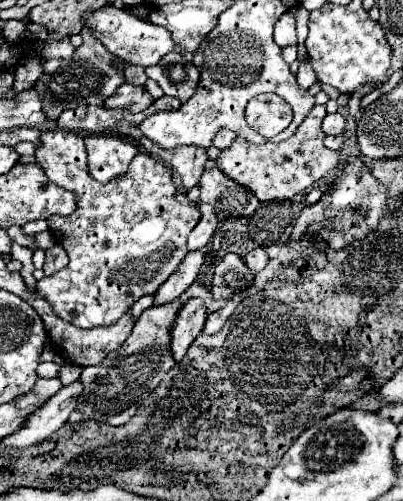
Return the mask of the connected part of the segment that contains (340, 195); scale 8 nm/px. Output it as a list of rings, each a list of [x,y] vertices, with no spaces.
[[[351,159],[345,171],[337,177],[335,189],[325,191],[315,205],[307,205],[291,233],[291,241],[301,241],[303,237],[319,237],[331,249],[339,251],[353,241],[365,239],[371,229],[375,229],[387,209],[387,189],[363,167],[361,161]]]

